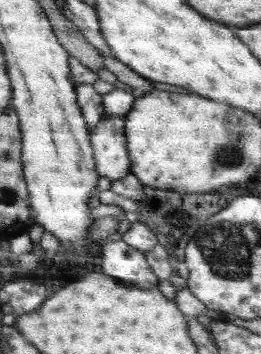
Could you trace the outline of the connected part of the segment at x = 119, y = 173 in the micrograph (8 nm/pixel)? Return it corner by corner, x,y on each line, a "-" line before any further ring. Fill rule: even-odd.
108,115
90,131
95,170
110,181
124,179
130,173
126,144
125,115

